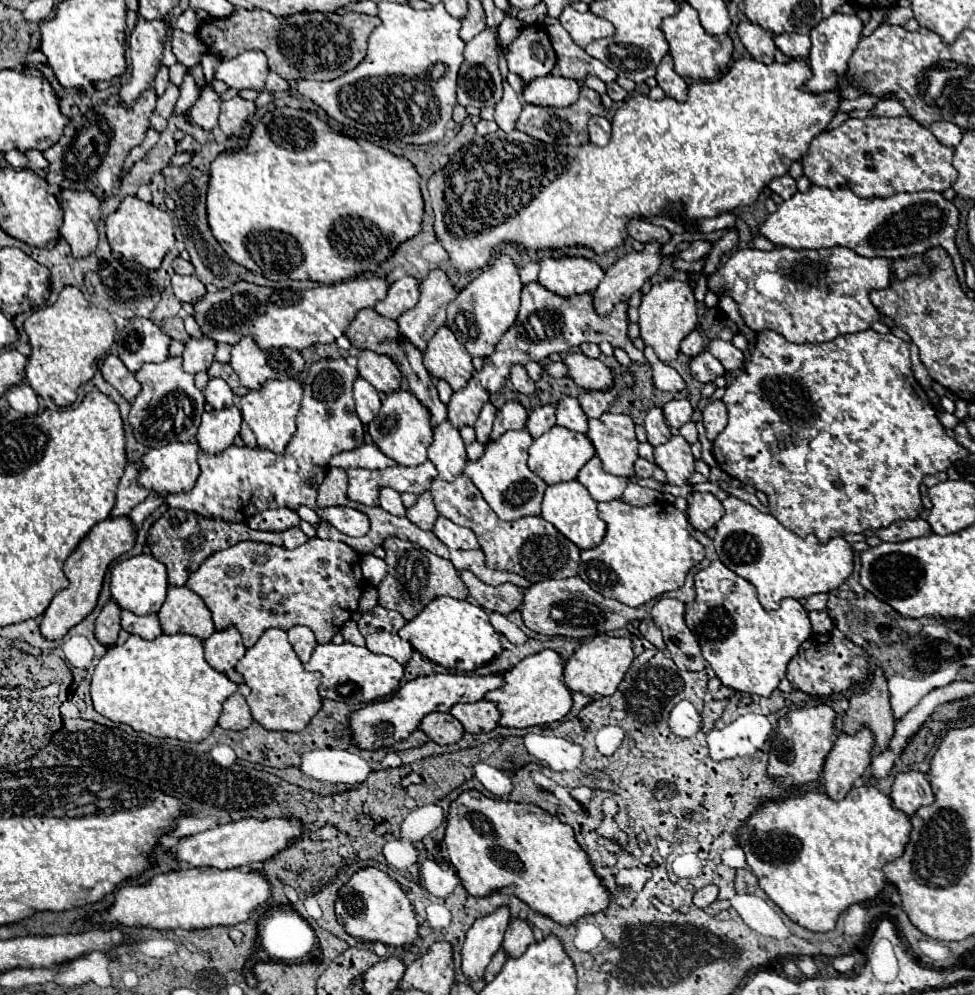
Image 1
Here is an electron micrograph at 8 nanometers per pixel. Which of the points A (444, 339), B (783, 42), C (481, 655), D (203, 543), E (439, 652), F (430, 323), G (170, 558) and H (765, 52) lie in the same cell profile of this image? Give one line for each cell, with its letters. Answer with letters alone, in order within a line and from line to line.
A
B
C E
D G
F
H

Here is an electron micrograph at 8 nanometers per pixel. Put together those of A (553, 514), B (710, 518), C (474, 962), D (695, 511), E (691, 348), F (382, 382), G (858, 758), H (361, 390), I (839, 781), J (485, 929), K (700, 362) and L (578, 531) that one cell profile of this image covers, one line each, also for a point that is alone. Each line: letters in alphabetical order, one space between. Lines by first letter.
A L
B D
C J
E
F
G I
H
K

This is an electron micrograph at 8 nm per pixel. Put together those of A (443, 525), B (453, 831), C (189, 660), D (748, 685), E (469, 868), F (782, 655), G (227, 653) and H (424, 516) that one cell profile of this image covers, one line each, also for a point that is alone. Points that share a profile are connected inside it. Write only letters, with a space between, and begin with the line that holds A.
A
B E
C
D F
G
H

